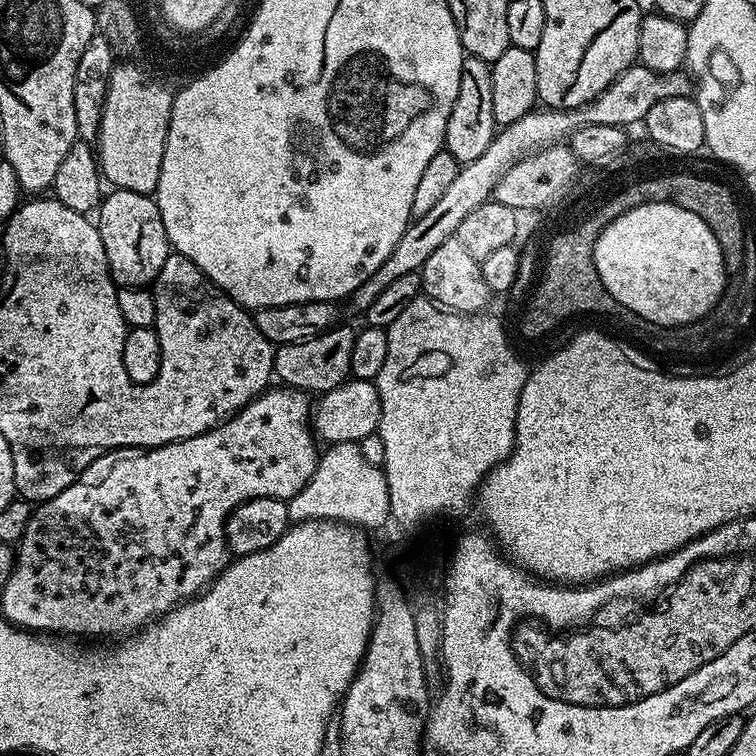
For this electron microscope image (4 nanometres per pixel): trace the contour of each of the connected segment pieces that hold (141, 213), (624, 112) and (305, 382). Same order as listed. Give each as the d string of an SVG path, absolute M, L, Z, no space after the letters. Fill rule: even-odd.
M112 188L111 191L101 199L100 207L98 209L98 227L100 229L100 237L102 238L102 246L106 246L106 262L110 266L110 274L113 280L116 281L117 285L121 288L143 288L151 285L151 280L159 274L160 271L165 271L166 265L170 260L170 245L168 242L168 235L166 234L166 226L162 226L162 214L158 210L155 199L149 194L138 194L134 190L126 190L125 188Z
M637 62L627 68L597 100L585 104L582 111L533 110L518 118L518 122L503 125L490 142L490 146L486 146L486 154L482 154L482 158L474 158L474 162L463 165L458 178L454 178L453 184L446 189L446 194L442 194L442 199L427 214L415 217L409 223L402 238L398 238L398 246L390 250L390 258L386 258L386 262L382 262L382 266L378 266L378 270L374 270L374 274L370 274L370 278L366 278L366 282L362 282L362 286L358 286L358 290L352 292L350 303L360 311L360 314L367 313L370 302L374 302L374 298L378 298L378 294L382 294L382 290L386 290L390 282L402 278L405 274L419 272L426 258L430 258L430 254L434 254L434 250L438 250L442 242L455 237L458 226L462 226L466 214L478 210L478 206L489 203L498 178L502 178L502 174L506 174L506 170L510 170L510 166L514 166L521 157L567 141L585 121L590 124L639 125L650 110L650 106L671 96L692 96L693 92L694 84L687 71L655 72Z
M333 326L327 332L311 336L309 340L300 340L296 344L279 345L272 357L275 379L281 385L298 388L309 394L323 394L344 383L352 374L350 353L354 350L356 332L340 327Z

